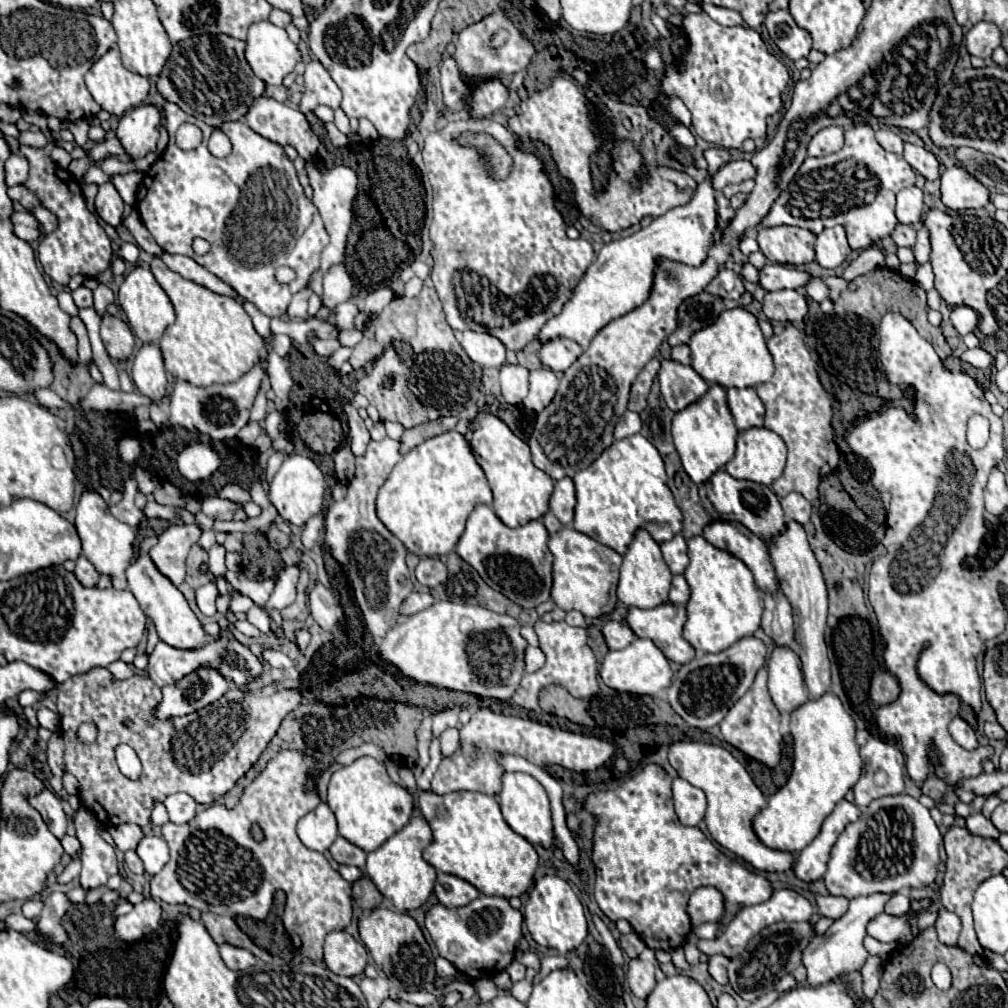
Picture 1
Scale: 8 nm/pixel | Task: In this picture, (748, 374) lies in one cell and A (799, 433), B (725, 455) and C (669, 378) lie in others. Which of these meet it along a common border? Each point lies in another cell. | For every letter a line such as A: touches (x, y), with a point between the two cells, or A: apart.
A: touches (773, 364)
B: touches (719, 385)
C: touches (699, 374)

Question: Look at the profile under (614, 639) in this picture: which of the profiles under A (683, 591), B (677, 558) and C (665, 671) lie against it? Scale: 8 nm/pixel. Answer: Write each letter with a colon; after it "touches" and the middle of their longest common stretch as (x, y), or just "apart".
A: apart
B: apart
C: touches (623, 647)

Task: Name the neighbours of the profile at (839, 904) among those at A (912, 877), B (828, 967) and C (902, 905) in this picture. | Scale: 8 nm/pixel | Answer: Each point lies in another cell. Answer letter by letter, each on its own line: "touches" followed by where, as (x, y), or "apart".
A: touches (839, 895)
B: touches (845, 910)
C: apart

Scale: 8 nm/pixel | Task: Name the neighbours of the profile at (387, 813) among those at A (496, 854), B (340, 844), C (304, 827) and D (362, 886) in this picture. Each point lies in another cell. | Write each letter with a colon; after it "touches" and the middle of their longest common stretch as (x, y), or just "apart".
A: touches (410, 791)
B: touches (353, 842)
C: touches (334, 816)
D: apart

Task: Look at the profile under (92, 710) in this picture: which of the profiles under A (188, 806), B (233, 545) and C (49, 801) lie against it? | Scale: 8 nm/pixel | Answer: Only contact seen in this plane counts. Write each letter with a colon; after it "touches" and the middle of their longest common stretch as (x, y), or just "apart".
A: touches (181, 791)
B: apart
C: apart

